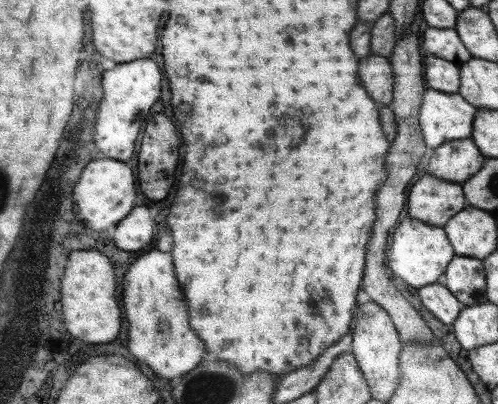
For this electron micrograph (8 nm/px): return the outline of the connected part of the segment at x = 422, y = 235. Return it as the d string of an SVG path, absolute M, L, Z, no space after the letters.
M409 216L401 222L392 236L387 269L394 277L400 277L411 287L419 289L432 283L442 282L446 269L456 254L444 228L423 223Z

